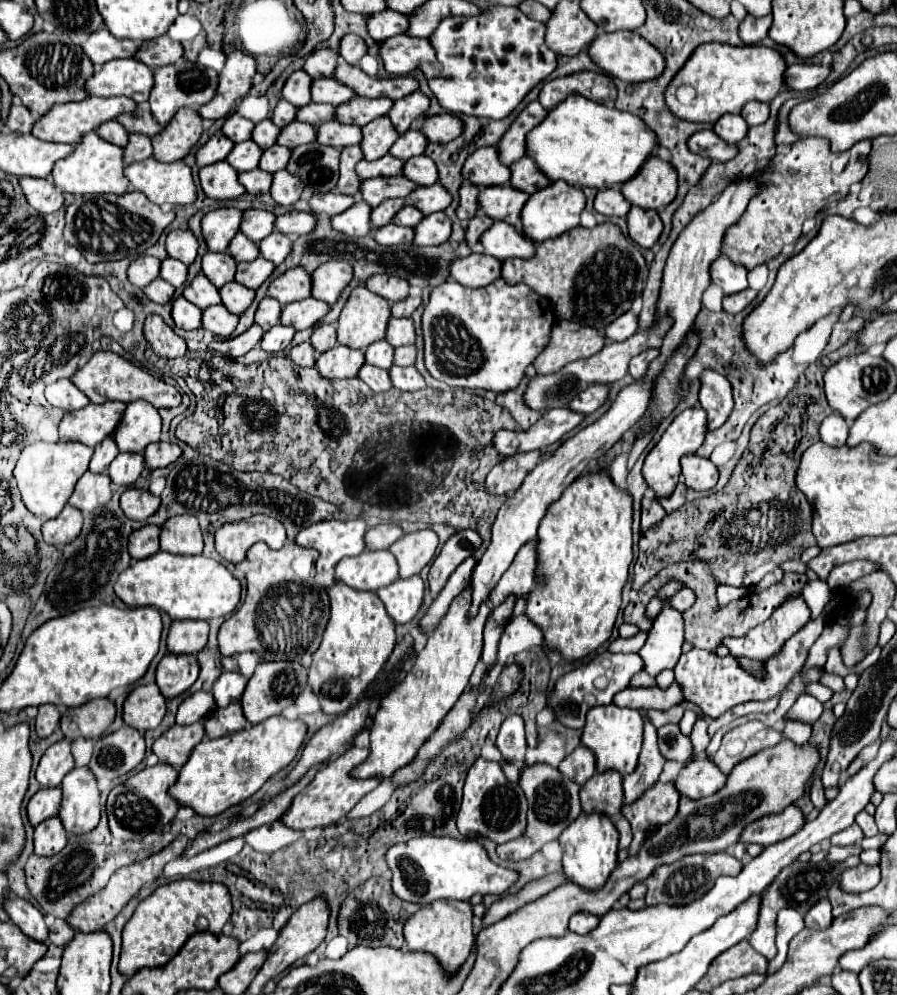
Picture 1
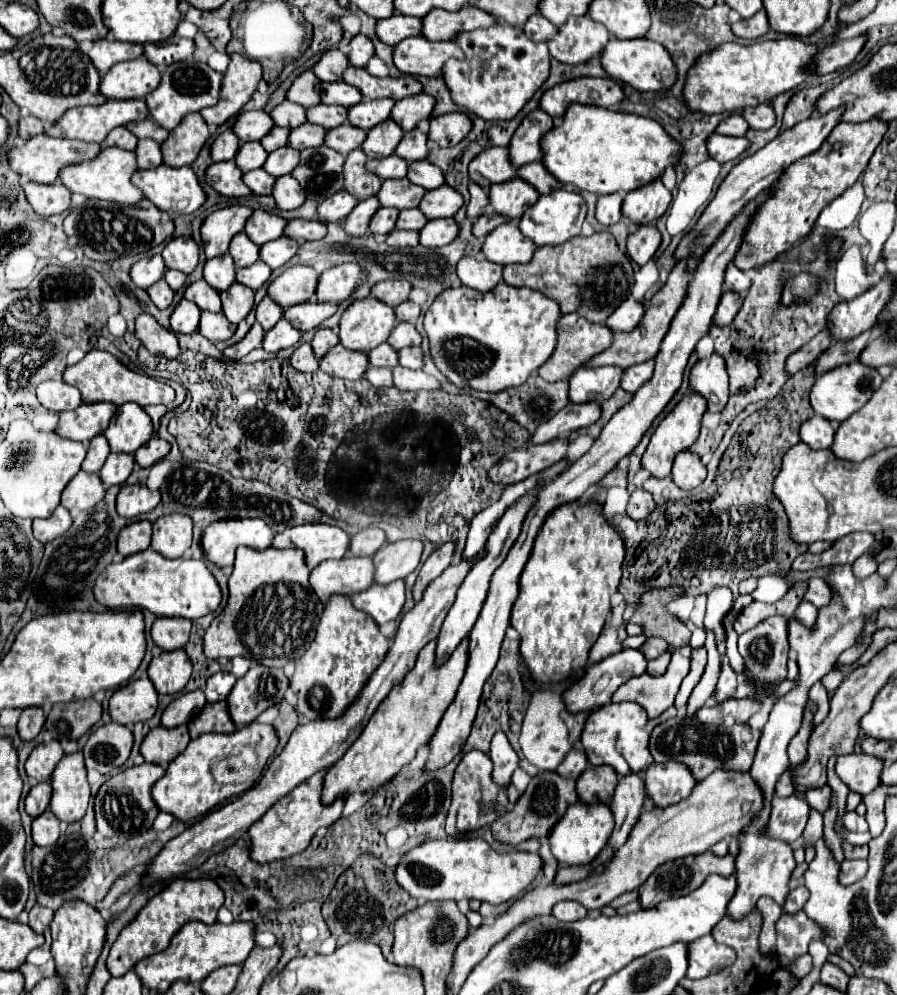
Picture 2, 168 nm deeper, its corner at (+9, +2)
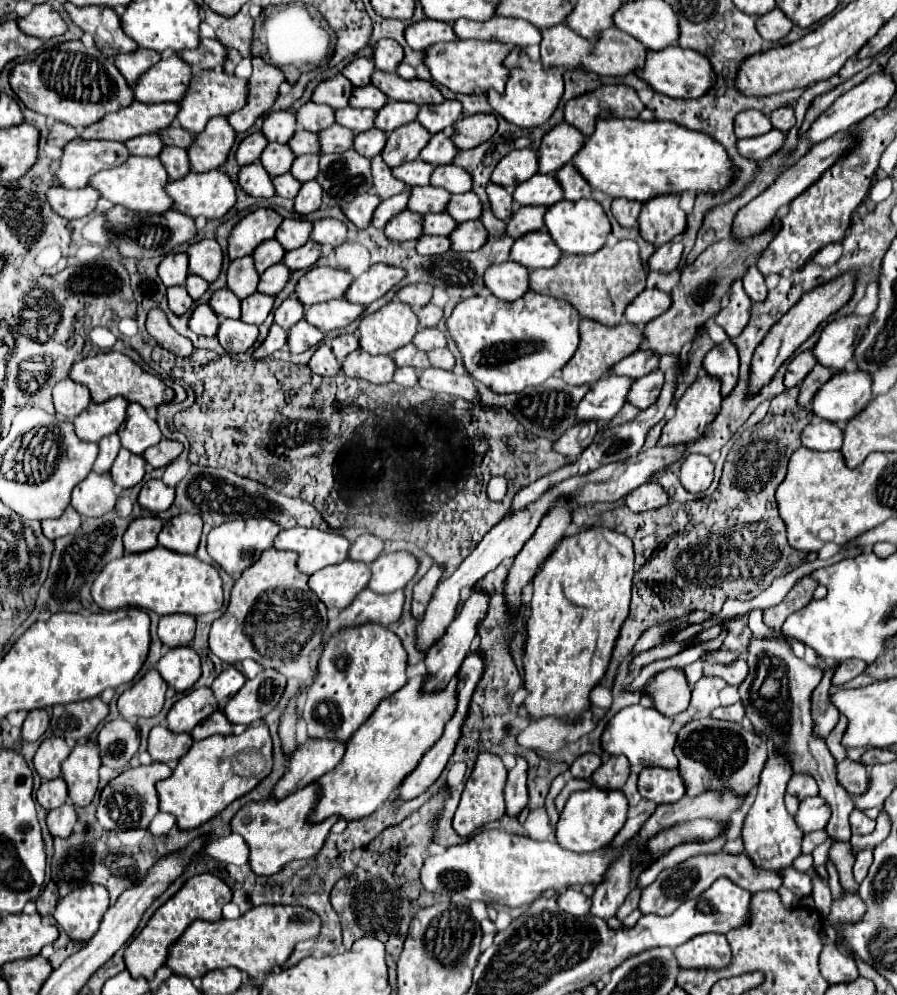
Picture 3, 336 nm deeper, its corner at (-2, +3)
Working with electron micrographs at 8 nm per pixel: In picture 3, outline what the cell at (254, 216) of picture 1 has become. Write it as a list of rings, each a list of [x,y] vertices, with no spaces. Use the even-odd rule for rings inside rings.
[[[283,220],[283,224],[277,230],[275,240],[285,248],[285,250],[295,250],[307,244],[309,236],[313,230],[313,222],[309,220]]]

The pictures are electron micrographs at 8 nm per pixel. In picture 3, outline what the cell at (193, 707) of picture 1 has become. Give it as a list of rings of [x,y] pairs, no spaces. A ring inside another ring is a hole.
[[[197,688],[183,696],[167,714],[167,728],[171,732],[191,732],[201,720],[219,710],[211,688]]]

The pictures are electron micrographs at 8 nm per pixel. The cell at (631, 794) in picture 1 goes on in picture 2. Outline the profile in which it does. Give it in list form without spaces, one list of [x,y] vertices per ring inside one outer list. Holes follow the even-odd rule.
[[[642,773],[626,775],[618,781],[616,793],[610,803],[610,809],[614,813],[614,831],[608,839],[608,843],[614,849],[624,845],[630,829],[634,827],[634,823],[640,817],[640,811],[642,811],[646,797],[648,795],[646,795],[646,785],[644,785]]]

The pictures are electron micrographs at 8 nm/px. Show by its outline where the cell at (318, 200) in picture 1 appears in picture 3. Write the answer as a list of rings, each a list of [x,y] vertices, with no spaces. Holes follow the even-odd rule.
[[[361,194],[357,196],[355,200],[351,200],[349,204],[343,204],[343,212],[345,216],[359,228],[367,228],[371,224],[371,218],[373,218],[373,212],[375,208],[381,204],[381,198],[375,196],[375,194]]]

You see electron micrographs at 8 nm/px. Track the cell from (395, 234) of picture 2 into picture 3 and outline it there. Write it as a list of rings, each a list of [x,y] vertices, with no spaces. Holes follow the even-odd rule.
[[[423,234],[421,240],[417,240],[417,252],[421,256],[441,256],[451,250],[451,240],[445,236],[427,236]]]

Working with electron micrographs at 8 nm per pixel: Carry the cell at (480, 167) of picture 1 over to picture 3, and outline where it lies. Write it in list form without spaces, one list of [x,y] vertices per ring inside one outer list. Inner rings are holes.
[[[515,150],[509,152],[493,170],[491,182],[505,186],[505,188],[513,188],[525,180],[529,180],[533,174],[537,174],[537,154],[535,150]]]

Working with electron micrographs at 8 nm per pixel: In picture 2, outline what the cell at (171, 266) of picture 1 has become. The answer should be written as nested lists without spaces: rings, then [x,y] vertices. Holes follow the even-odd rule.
[[[166,269],[166,275],[164,275],[164,281],[170,285],[170,289],[178,291],[184,283],[186,283],[186,275],[182,271],[174,271],[174,269]]]

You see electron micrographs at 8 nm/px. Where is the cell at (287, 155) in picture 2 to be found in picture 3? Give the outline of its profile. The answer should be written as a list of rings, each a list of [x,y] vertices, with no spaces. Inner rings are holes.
[[[307,154],[307,156],[297,156],[293,166],[291,166],[291,174],[299,180],[299,182],[309,182],[315,180],[319,172],[319,156],[317,154]]]

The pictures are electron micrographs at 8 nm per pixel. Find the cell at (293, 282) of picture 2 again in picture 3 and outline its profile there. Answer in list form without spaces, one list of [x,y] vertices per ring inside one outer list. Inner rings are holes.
[[[313,268],[297,284],[297,296],[305,306],[327,302],[333,298],[343,298],[353,276],[345,270],[335,268]]]

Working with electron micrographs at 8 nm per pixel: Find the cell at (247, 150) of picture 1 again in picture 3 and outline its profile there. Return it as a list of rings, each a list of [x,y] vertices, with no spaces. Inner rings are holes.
[[[271,142],[265,152],[261,154],[261,164],[263,168],[271,174],[271,176],[281,176],[285,172],[291,170],[291,164],[297,156],[283,144],[277,144],[277,142]]]

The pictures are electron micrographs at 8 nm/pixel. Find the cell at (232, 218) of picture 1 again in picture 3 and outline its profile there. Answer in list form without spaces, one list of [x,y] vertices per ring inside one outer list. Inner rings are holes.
[[[259,208],[245,216],[233,230],[229,238],[229,258],[253,256],[257,244],[275,238],[277,228],[281,226],[283,216],[271,208]]]

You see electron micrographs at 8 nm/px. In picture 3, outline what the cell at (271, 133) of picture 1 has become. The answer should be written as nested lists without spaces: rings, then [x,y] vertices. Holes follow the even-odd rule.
[[[299,128],[295,132],[295,136],[289,140],[289,148],[297,154],[297,156],[303,156],[303,154],[319,154],[319,148],[321,144],[317,144],[317,134],[313,132],[307,132],[303,128]]]

